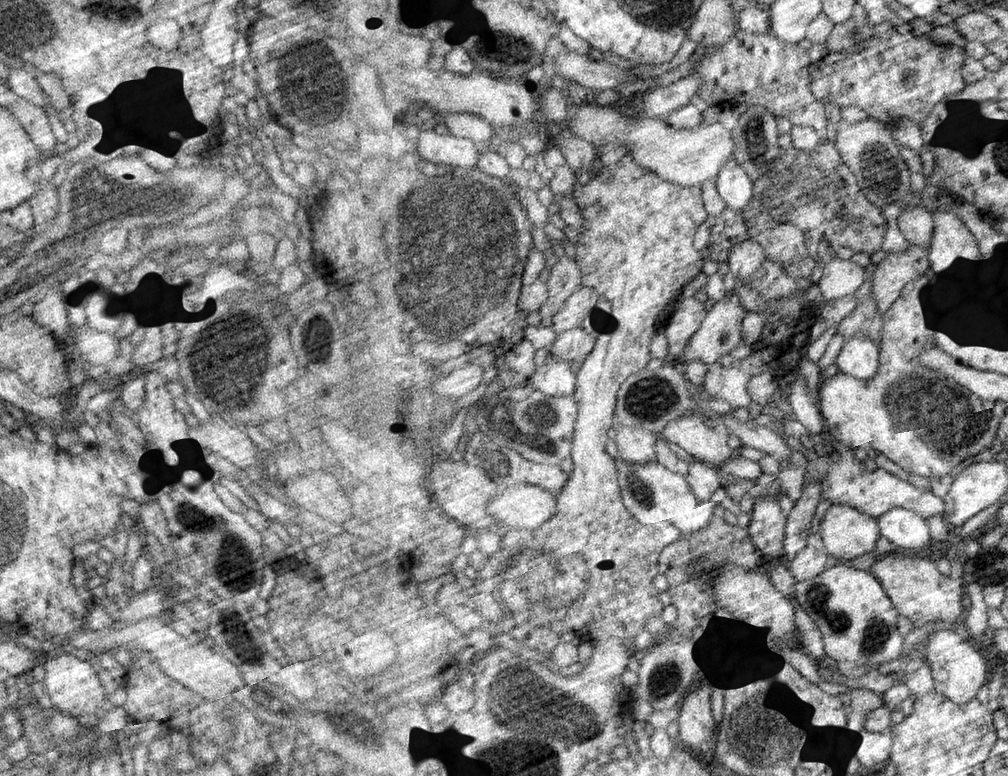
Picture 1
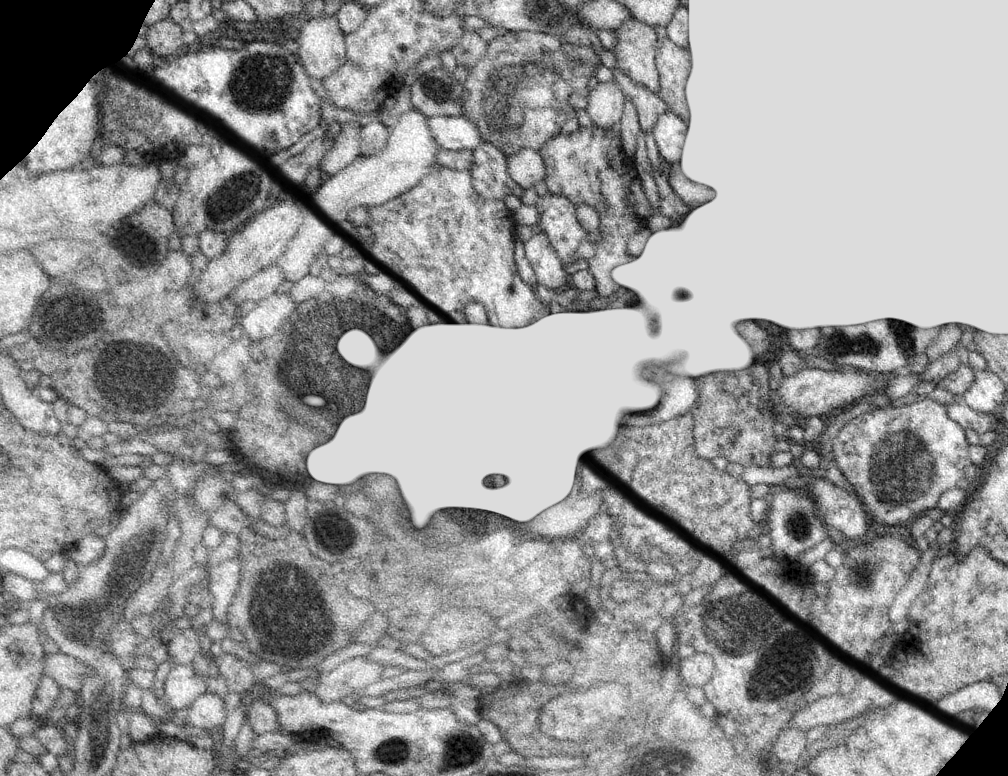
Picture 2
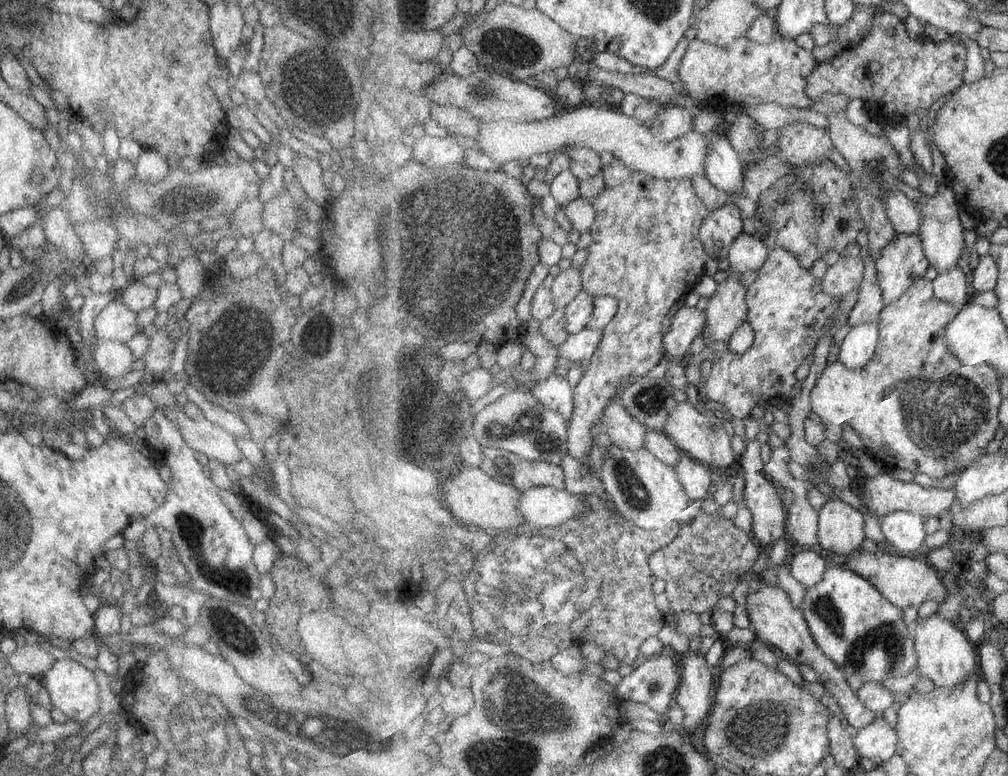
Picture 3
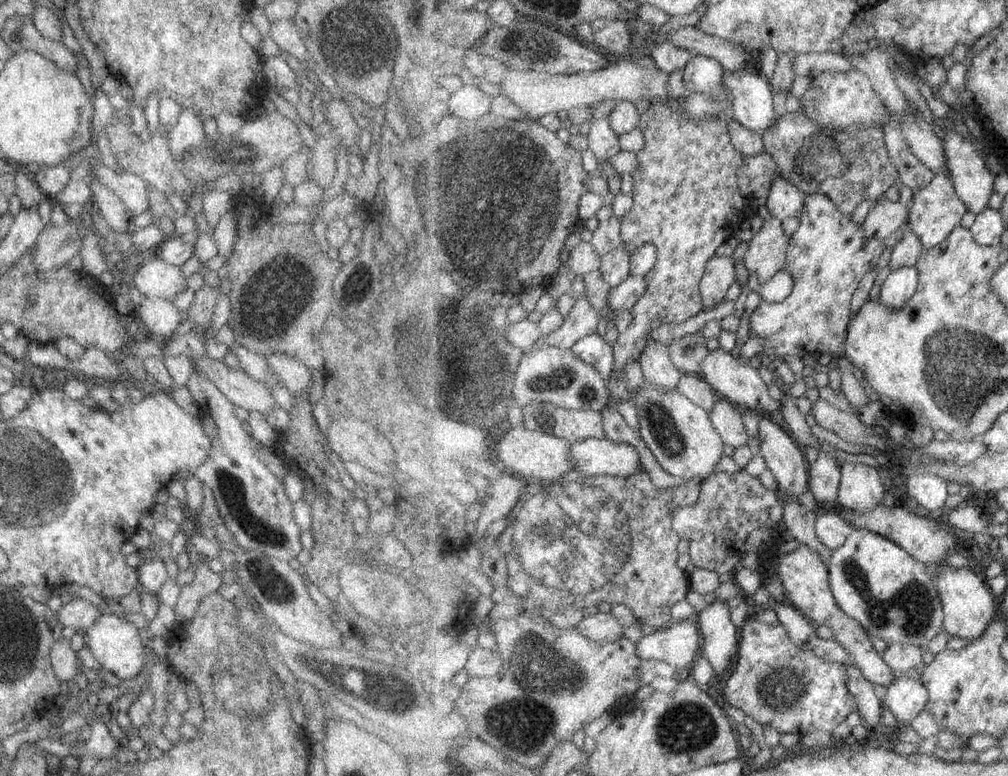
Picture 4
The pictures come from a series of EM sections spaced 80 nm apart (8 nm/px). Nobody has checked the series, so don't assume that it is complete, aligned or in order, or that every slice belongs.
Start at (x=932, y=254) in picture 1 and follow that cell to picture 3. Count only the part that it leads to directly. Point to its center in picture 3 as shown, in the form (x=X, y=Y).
(x=943, y=232)

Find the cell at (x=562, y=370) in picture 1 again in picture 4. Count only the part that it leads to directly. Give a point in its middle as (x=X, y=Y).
(x=594, y=351)

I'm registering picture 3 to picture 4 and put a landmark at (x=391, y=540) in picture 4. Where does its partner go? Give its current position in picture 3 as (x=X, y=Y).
(x=350, y=588)

